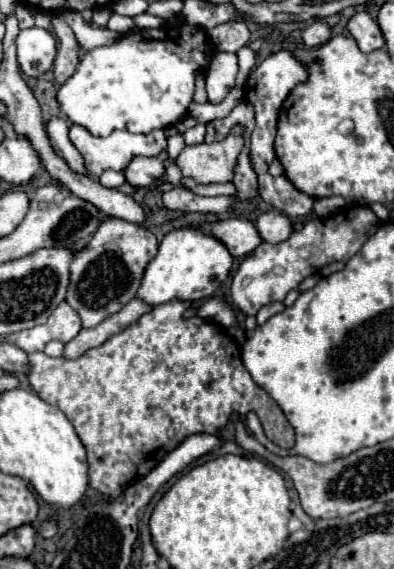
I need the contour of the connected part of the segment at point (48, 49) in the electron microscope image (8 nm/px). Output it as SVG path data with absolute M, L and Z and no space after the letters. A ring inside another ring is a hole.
M41 27L21 29L17 35L17 61L25 75L39 77L51 69L57 53L53 33Z

